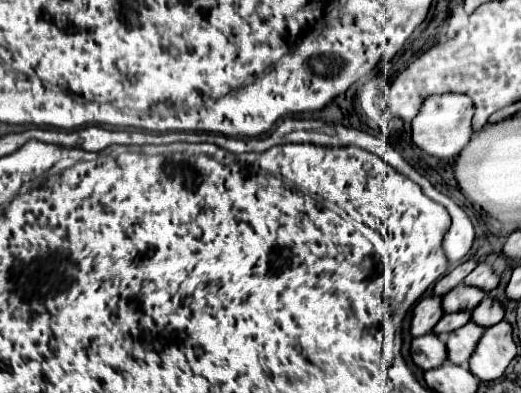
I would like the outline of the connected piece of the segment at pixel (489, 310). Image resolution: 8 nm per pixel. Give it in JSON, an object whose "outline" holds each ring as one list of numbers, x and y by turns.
{"outline":[[485,298,481,300,481,304,473,310,473,322,481,324,483,328,489,328,489,326,495,326,497,322,501,322,505,316,505,308,499,300,495,298]]}

